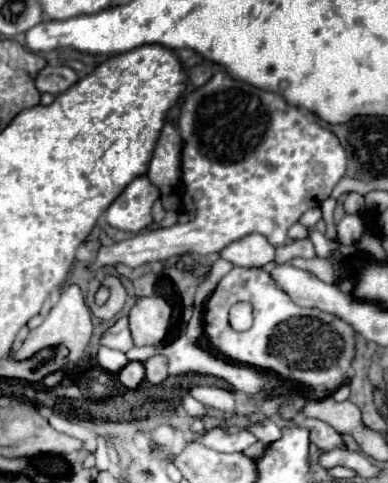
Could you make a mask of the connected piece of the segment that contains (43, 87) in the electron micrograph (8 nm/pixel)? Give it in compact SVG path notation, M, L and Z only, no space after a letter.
M45 65L35 77L35 87L41 93L59 95L67 91L77 79L77 73L65 65Z

